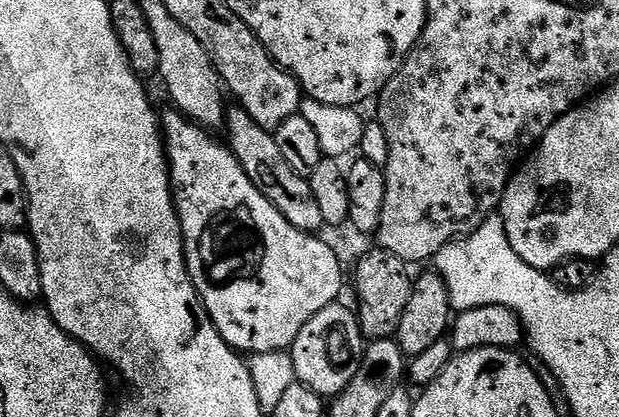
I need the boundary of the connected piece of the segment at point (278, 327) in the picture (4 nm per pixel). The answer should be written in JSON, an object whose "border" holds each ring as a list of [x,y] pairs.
{"border":[[[174,109],[168,111],[167,116],[165,114],[162,116],[161,130],[167,153],[167,170],[171,172],[171,196],[175,199],[177,217],[181,221],[187,272],[197,289],[199,300],[205,305],[213,325],[219,330],[223,340],[236,351],[246,353],[248,356],[287,351],[293,345],[293,341],[297,341],[297,333],[301,333],[301,329],[305,329],[305,321],[309,321],[309,317],[317,317],[317,313],[321,313],[321,309],[325,309],[330,303],[334,303],[340,298],[339,294],[343,291],[343,267],[339,264],[339,255],[325,240],[319,239],[323,237],[289,225],[289,221],[285,221],[285,217],[281,217],[279,210],[263,196],[261,189],[257,189],[257,185],[253,185],[253,181],[249,181],[245,169],[241,169],[237,157],[231,152],[226,142],[219,140],[218,143],[211,136],[214,134],[210,130],[200,127],[197,123],[192,123],[187,116],[179,114],[178,111]]]}

